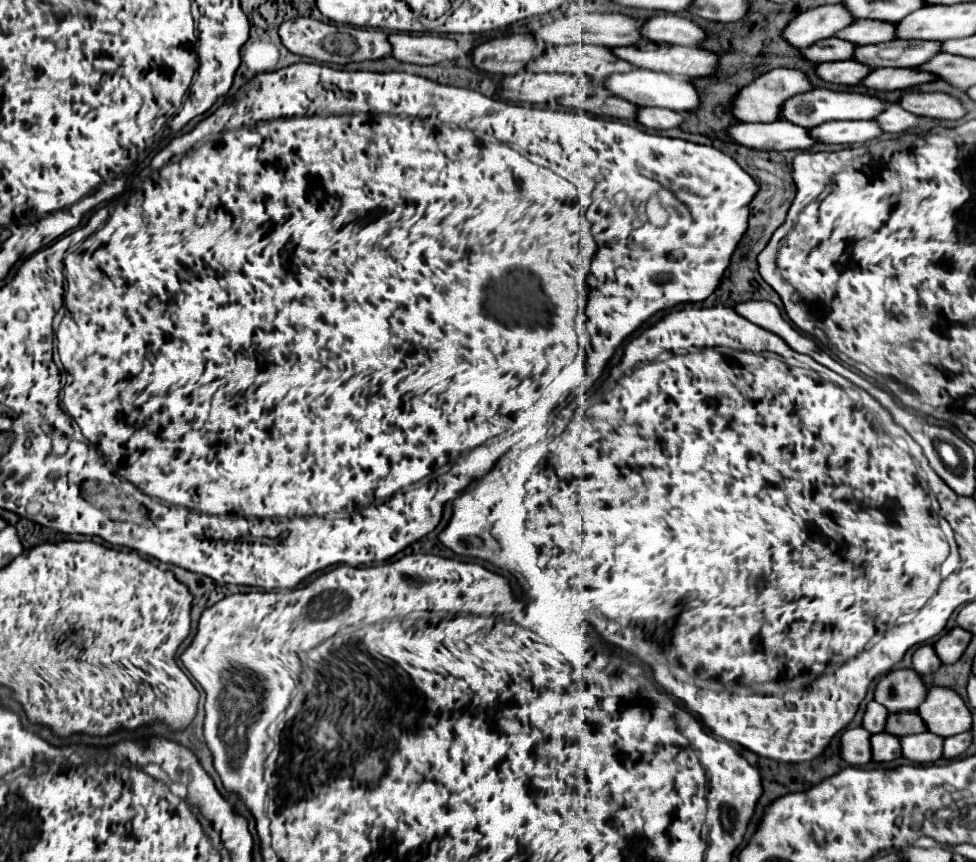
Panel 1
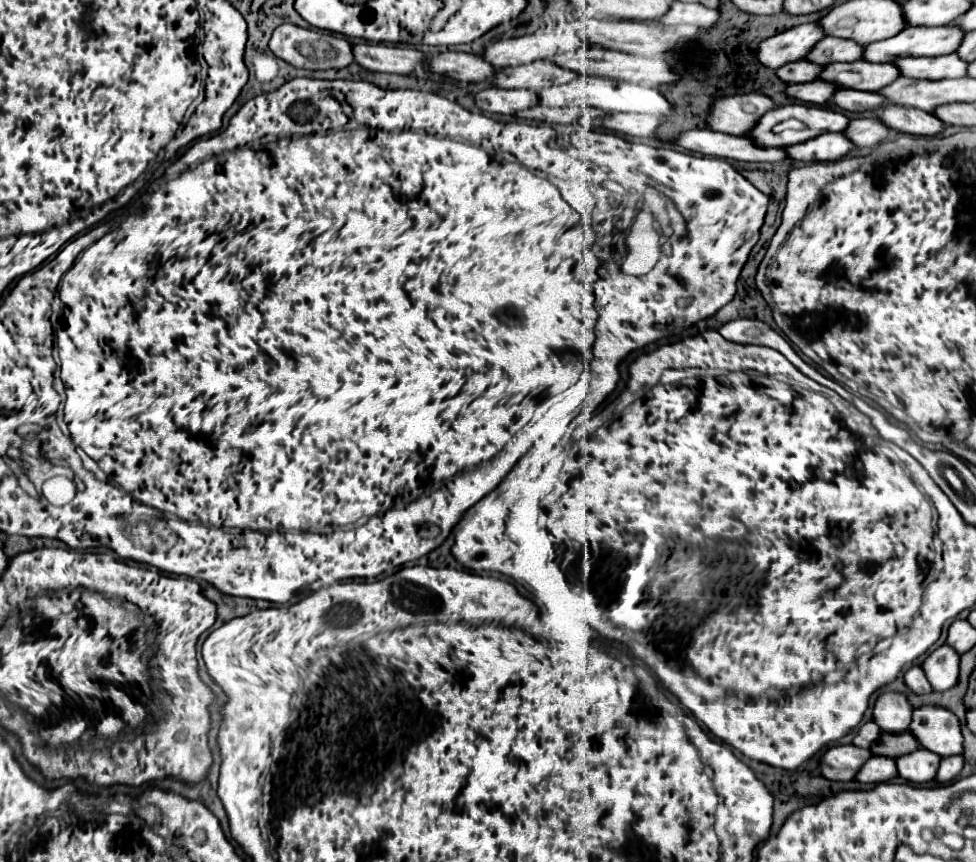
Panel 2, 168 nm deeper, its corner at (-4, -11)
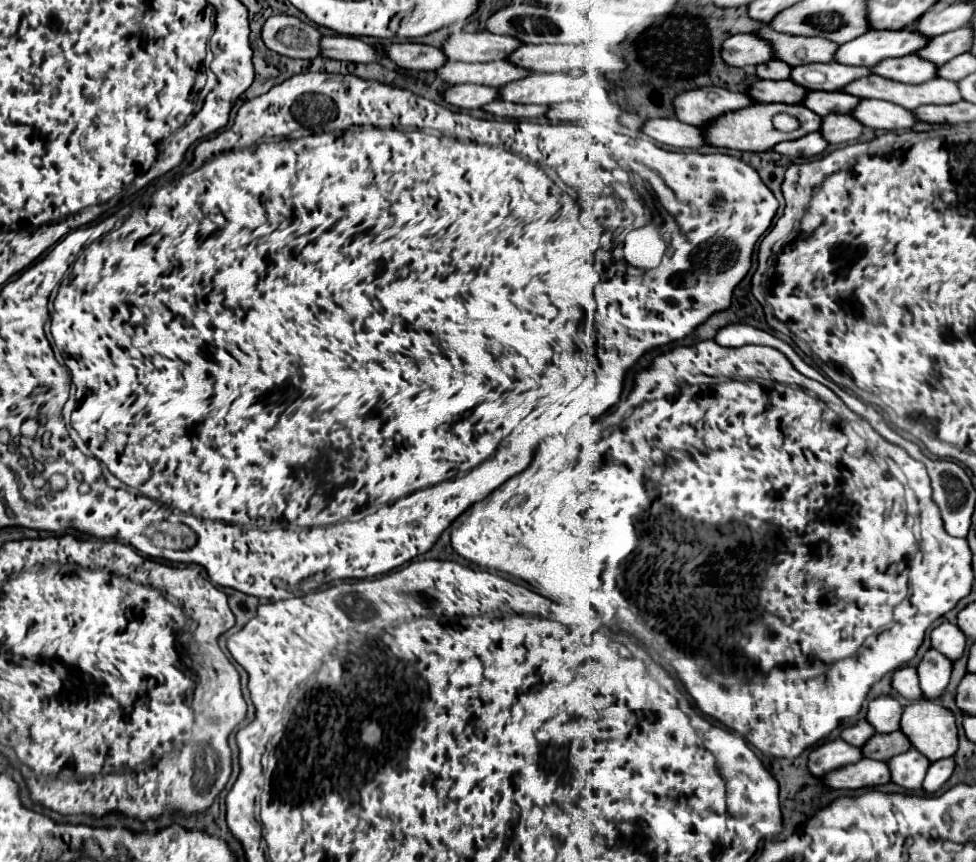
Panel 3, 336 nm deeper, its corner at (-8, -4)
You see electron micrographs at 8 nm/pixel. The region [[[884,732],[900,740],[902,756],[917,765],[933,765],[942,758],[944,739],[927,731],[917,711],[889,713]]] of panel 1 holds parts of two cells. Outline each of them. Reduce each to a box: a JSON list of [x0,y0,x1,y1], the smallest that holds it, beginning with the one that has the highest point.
[[884,711,927,738],[899,731,944,765]]

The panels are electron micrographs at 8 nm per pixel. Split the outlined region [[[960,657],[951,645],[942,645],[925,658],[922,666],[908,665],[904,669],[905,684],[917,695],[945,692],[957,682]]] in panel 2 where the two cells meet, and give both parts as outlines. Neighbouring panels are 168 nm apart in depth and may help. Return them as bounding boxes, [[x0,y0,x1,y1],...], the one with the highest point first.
[[921,644,960,692],[903,665,933,695]]

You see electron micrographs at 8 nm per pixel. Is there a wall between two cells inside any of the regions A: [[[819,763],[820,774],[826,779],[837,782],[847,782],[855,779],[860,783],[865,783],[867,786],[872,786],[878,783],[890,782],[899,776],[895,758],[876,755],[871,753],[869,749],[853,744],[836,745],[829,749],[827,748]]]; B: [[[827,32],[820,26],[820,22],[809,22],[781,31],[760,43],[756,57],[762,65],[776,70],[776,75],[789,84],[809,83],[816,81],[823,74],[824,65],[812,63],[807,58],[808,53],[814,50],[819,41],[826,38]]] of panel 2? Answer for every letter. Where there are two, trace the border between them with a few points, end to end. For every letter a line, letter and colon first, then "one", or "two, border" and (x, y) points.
A: two, border (873, 754), (863, 763), (855, 778)
B: two, border (806, 58), (786, 62), (776, 70)

